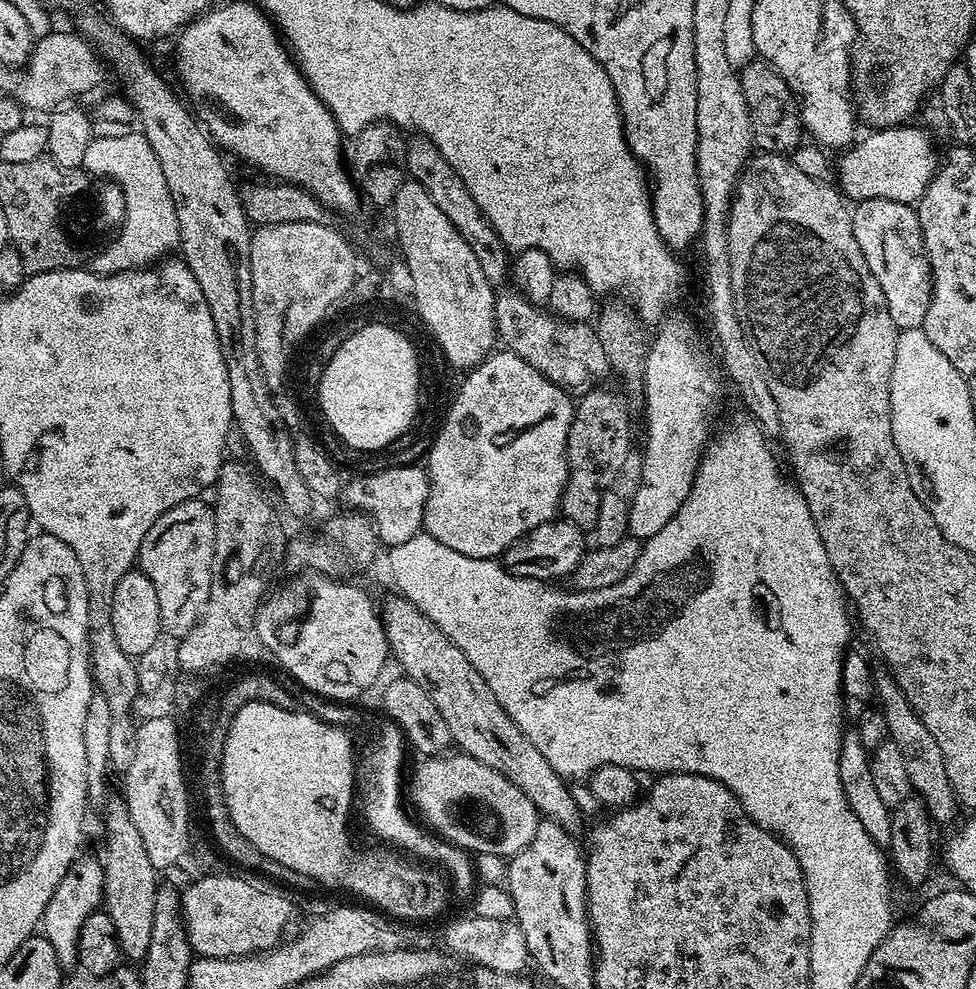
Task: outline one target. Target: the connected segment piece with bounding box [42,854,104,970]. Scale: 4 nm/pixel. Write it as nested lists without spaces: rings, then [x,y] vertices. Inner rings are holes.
[[[87,854],[81,855],[74,863],[72,869],[58,882],[58,890],[54,890],[54,898],[44,911],[42,921],[42,935],[48,939],[54,948],[61,969],[75,969],[78,958],[78,934],[82,930],[82,922],[90,918],[104,903],[104,865]]]

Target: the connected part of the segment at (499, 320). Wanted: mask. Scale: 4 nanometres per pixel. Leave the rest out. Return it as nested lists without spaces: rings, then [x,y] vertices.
[[[507,287],[499,289],[496,298],[496,331],[499,339],[508,343],[505,344],[507,351],[530,362],[530,366],[551,378],[562,389],[573,390],[579,384],[595,385],[600,371],[605,371],[608,363],[599,331],[588,322],[579,324],[573,320],[562,320],[521,296],[515,287]]]

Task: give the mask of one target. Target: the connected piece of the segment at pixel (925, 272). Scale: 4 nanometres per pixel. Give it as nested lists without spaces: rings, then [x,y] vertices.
[[[861,200],[852,212],[852,229],[878,286],[882,286],[897,329],[919,329],[932,301],[932,268],[924,251],[917,209],[893,200]]]

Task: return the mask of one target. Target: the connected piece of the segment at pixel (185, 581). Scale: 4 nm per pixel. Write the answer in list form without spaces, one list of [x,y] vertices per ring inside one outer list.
[[[204,498],[187,500],[166,510],[166,514],[146,530],[138,568],[150,578],[154,594],[158,594],[158,618],[167,635],[169,632],[175,638],[183,638],[200,621],[210,598],[215,541],[216,513],[213,505],[209,501],[207,504]]]

